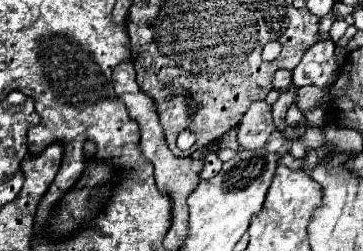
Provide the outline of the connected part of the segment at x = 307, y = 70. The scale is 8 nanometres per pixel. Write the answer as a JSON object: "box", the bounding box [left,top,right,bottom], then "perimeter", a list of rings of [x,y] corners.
{"box":[292,38,339,87],"perimeter":[[[321,38],[319,44],[311,46],[311,50],[305,52],[299,66],[292,71],[296,87],[331,86],[337,80],[337,74],[339,64],[335,60],[335,44],[327,42],[325,38]]]}

